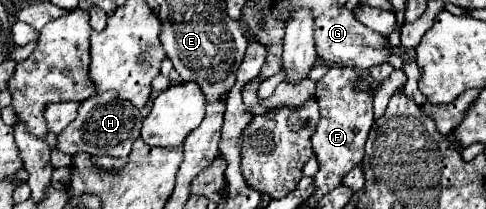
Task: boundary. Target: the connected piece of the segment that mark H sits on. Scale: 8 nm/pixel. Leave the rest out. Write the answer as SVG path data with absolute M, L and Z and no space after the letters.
M114 91L96 93L80 103L78 117L66 131L62 131L56 147L68 155L90 153L90 155L110 155L116 159L126 159L132 149L132 143L140 137L140 127L142 127L142 117L132 113L134 107L128 101L120 103Z

